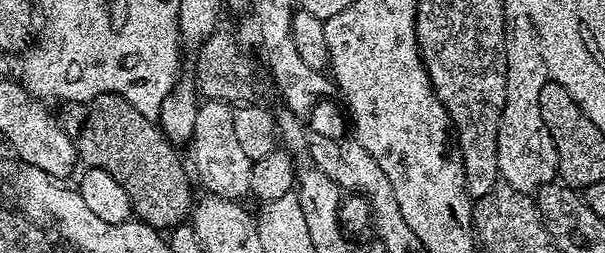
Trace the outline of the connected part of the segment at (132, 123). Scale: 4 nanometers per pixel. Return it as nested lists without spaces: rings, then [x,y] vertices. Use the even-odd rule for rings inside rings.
[[[102,93],[85,102],[84,109],[86,114],[83,115],[82,122],[72,129],[78,161],[84,163],[83,166],[108,171],[108,175],[112,175],[112,179],[116,179],[116,183],[120,183],[120,187],[128,191],[130,208],[137,220],[159,231],[170,231],[183,224],[191,216],[196,204],[196,193],[190,190],[191,174],[188,169],[186,174],[171,139],[151,118],[140,115],[140,111],[136,111],[136,107],[132,107],[132,103],[128,103],[128,99],[124,99],[119,93]]]

